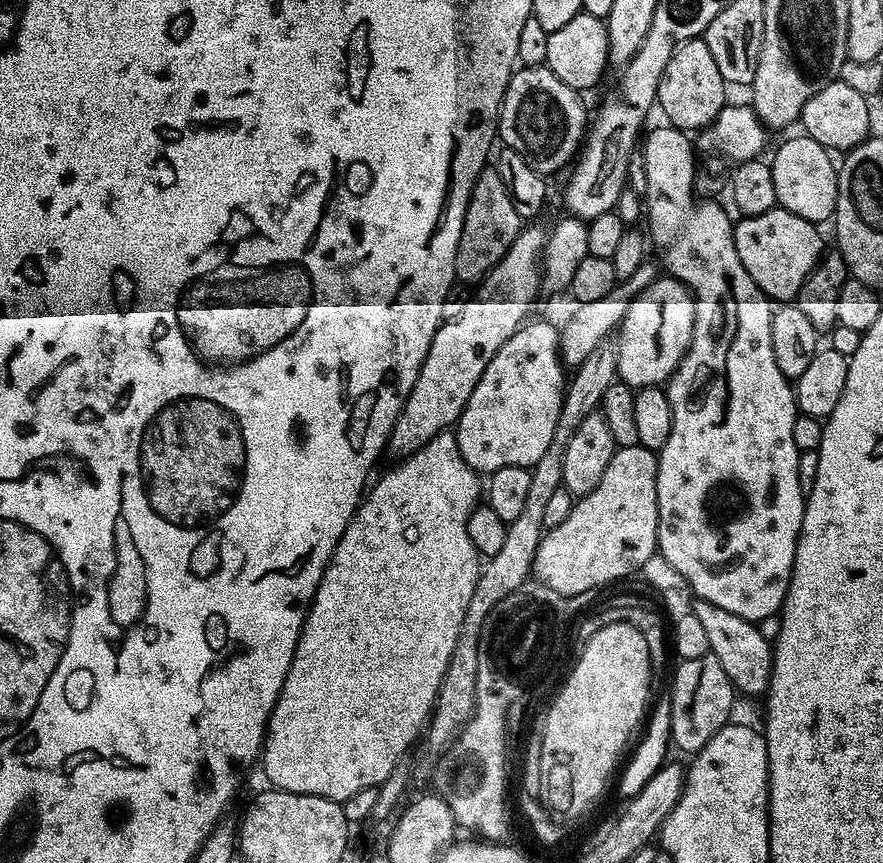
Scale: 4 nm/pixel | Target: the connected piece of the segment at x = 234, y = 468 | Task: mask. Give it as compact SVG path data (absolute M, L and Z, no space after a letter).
M180 392L180 396L164 400L144 420L140 440L136 440L136 480L140 480L144 508L180 532L216 532L216 524L244 496L248 464L252 460L248 460L244 420L228 404L200 396L200 392Z

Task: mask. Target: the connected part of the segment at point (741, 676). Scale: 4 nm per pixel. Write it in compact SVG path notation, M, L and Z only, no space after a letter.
M695 599L690 610L698 618L701 627L709 639L709 653L718 658L722 668L730 678L732 687L737 693L748 696L763 697L768 691L768 683L772 677L772 649L773 645L759 632L757 625L751 620L732 614L720 606L714 606L702 599Z

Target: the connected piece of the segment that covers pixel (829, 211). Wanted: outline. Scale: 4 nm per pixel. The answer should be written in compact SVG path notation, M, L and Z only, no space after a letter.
M807 134L792 136L773 156L770 156L772 173L774 174L774 194L779 207L785 208L790 214L798 214L798 218L806 218L811 224L823 225L823 220L831 221L836 215L836 178L837 165L832 165L833 157L829 149L822 147L814 138Z

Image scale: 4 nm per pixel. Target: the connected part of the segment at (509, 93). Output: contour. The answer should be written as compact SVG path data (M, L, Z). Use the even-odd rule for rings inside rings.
M546 66L538 68L517 67L504 91L504 100L500 103L498 136L504 148L513 148L537 172L549 174L573 163L574 157L581 151L586 140L586 129L590 124L590 112L584 109L584 100L579 91L566 82L559 80Z

